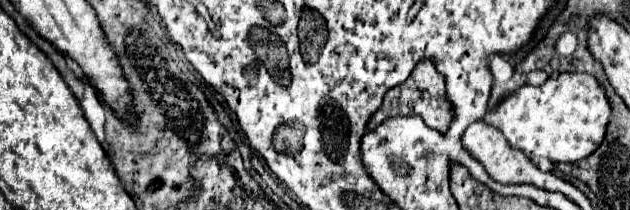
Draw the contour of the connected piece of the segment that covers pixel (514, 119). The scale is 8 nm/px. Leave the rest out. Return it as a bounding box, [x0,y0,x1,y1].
[484,72,610,162]

